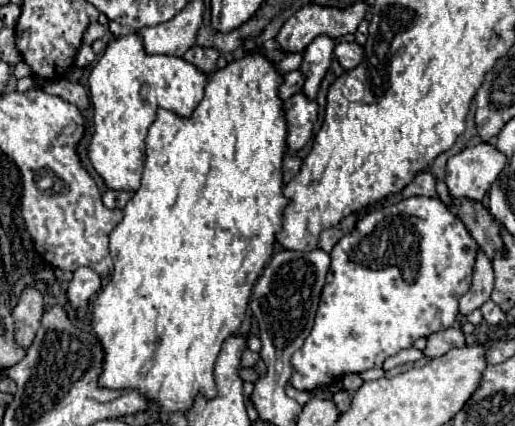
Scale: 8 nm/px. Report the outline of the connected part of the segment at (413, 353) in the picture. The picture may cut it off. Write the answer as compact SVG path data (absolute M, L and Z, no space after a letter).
M407 347L407 349L399 351L397 355L389 357L389 359L385 361L383 369L385 369L385 371L389 371L389 369L393 369L395 365L403 365L403 363L415 363L415 361L417 361L417 359L421 359L421 357L423 357L423 351L419 351L419 349L415 349L415 347Z

